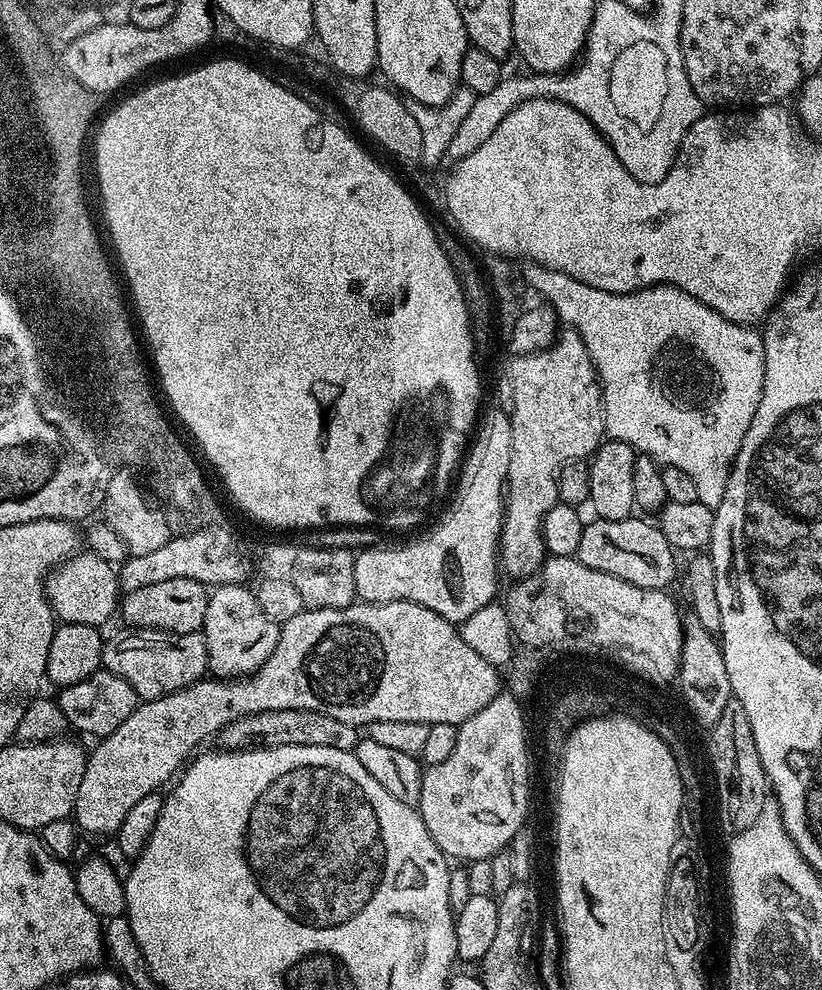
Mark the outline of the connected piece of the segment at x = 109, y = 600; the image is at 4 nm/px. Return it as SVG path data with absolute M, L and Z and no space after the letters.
M87 550L77 551L75 556L71 556L63 564L56 565L48 573L44 589L57 621L66 624L104 626L112 615L117 615L118 605L122 600L117 569L110 562L102 562L98 554Z

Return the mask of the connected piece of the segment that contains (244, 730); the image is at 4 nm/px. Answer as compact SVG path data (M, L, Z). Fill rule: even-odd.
M291 708L290 710L262 710L230 722L218 734L219 747L230 752L249 752L252 748L278 746L326 746L330 750L355 753L356 743L362 739L357 725L330 718L318 710Z

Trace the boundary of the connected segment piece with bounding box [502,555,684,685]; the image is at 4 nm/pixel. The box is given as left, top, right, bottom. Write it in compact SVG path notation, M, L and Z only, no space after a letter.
M549 555L543 566L533 576L517 579L516 584L502 596L502 605L512 627L512 635L520 644L532 641L540 644L553 640L558 634L564 633L565 622L578 624L593 630L593 634L602 644L612 647L620 655L624 664L634 670L636 676L662 680L671 685L680 674L680 655L684 641L682 611L664 590L634 586L622 578L614 578L614 574L606 574L602 570L594 570L586 566L575 556Z

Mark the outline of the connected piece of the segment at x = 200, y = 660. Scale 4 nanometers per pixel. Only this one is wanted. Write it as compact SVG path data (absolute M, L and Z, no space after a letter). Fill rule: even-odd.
M129 628L105 639L102 650L103 671L118 674L136 691L141 701L157 700L189 688L197 680L205 679L208 672L208 651L203 631L190 634L159 632L153 628Z

